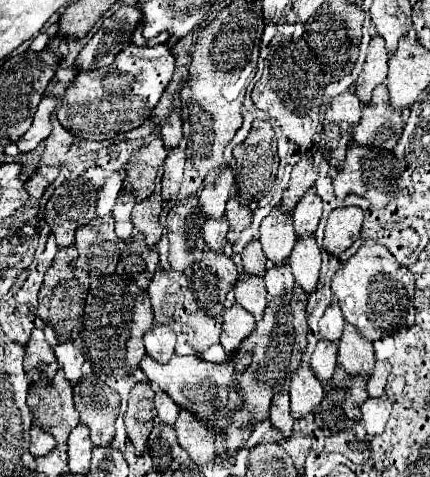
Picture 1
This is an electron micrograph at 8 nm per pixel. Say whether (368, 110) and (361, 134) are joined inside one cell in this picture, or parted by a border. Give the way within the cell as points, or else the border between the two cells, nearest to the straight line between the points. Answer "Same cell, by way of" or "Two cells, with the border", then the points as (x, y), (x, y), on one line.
Same cell, by way of (371, 125)

